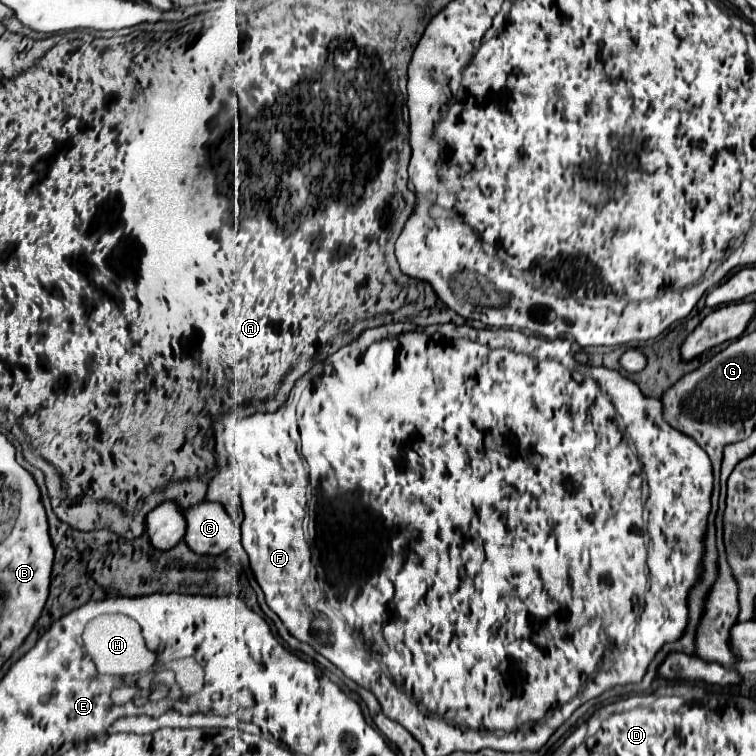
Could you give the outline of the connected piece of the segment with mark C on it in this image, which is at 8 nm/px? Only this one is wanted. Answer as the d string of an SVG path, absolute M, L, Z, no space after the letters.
M199 502L195 506L183 508L183 518L187 524L183 542L195 554L217 556L229 548L233 522L221 504Z

